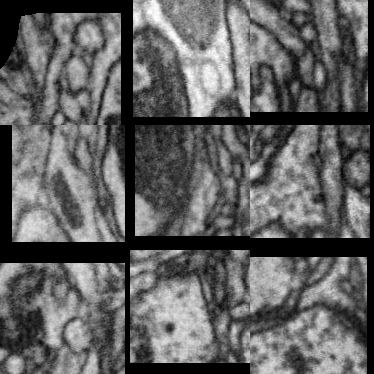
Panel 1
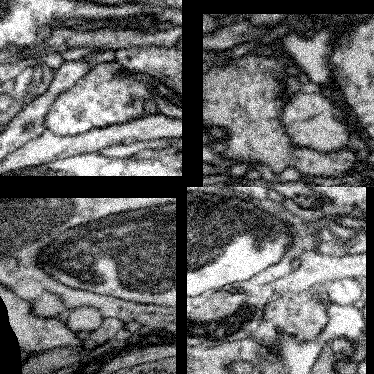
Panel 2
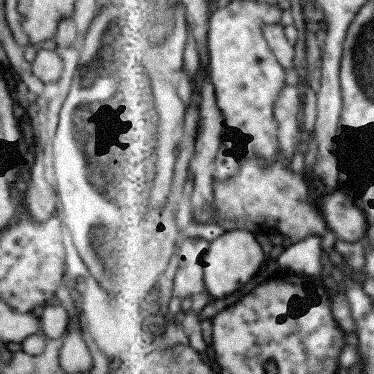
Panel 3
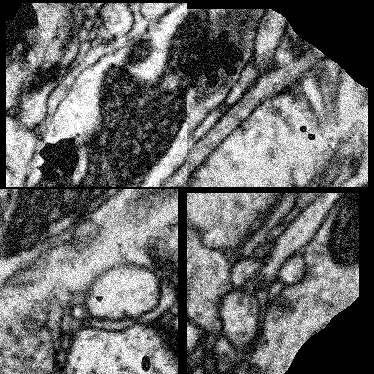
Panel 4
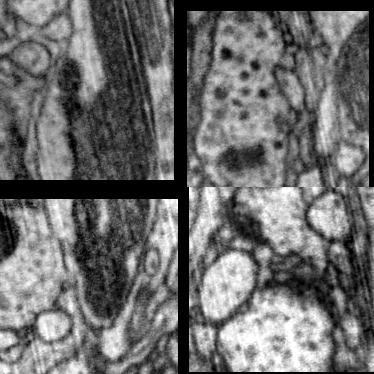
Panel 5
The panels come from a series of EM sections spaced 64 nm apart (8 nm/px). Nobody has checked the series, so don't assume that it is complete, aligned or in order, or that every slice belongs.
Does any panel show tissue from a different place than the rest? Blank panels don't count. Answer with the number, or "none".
none

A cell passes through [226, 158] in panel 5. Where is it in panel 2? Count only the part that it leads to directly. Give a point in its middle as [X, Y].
[102, 99]

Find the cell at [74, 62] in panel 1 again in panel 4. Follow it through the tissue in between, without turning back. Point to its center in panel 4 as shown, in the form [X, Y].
[117, 16]

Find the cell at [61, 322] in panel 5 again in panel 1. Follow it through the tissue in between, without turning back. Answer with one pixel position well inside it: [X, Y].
[77, 334]

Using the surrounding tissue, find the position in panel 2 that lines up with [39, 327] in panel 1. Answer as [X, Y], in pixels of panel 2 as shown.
[338, 332]

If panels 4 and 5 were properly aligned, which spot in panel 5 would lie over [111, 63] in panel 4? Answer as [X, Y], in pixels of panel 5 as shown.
[56, 93]

